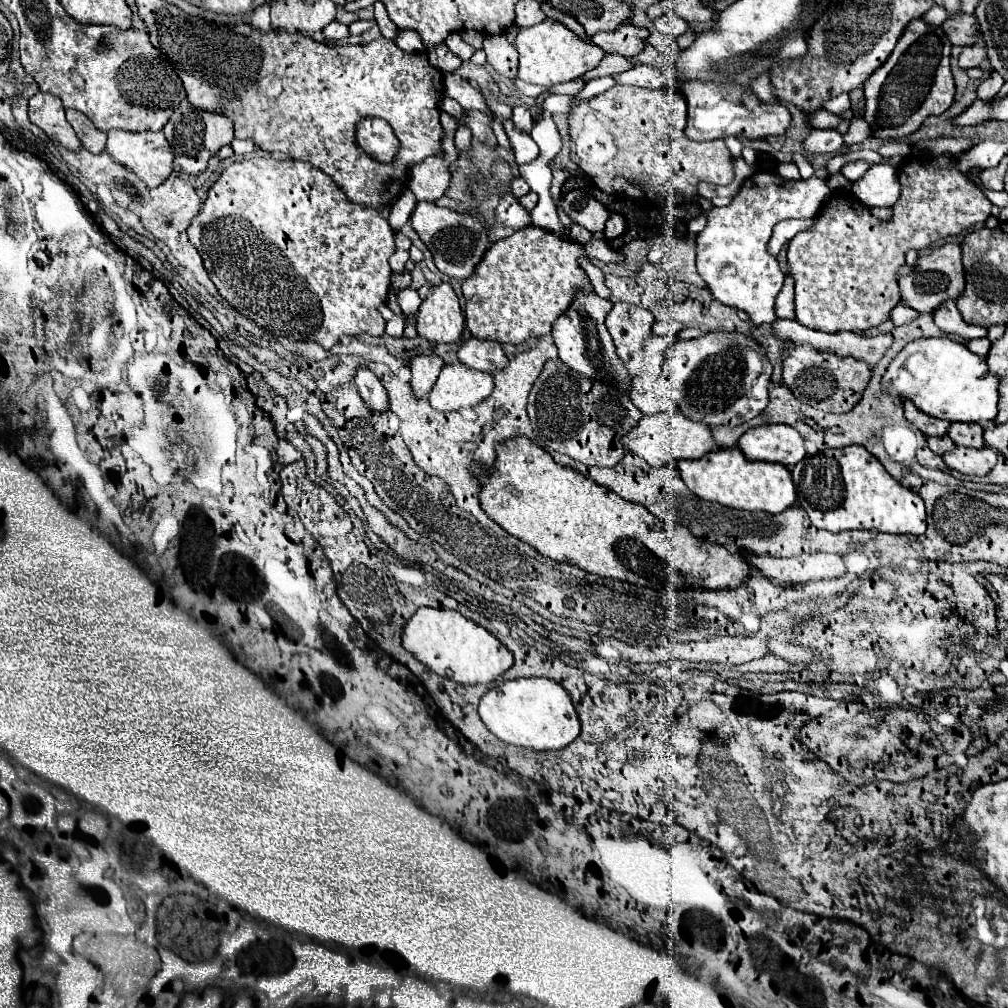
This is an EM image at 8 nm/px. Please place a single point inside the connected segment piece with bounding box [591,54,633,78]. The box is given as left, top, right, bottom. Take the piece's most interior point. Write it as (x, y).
(614, 63)

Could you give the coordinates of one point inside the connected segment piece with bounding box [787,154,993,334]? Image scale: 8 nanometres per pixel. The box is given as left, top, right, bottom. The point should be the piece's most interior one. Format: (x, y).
(845, 266)

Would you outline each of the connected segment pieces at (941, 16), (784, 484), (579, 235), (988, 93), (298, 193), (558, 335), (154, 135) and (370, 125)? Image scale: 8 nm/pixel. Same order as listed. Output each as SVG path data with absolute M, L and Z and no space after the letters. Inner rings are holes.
M933 6L929 12L923 14L923 20L929 22L929 24L933 24L933 26L939 26L945 18L947 18L947 12L943 8L939 8L939 6Z
M715 448L699 460L679 460L679 472L687 488L701 500L719 502L747 512L779 514L795 502L795 486L789 470L773 462L749 462L739 448Z
M571 224L571 232L569 232L569 236L575 240L575 242L579 242L579 244L587 244L589 240L591 240L591 232L587 232L587 228L583 230L583 228L579 228L579 224Z
M991 72L991 74L979 84L979 88L977 88L977 98L983 100L983 102L993 100L995 94L999 92L999 88L1003 86L1003 82L1005 82L1005 80L1003 80L997 72Z
M273 158L233 162L211 186L209 196L199 216L187 228L187 234L201 254L205 270L219 294L235 308L233 314L221 314L221 310L217 314L219 322L225 326L225 336L279 374L283 374L283 364L291 360L287 340L333 346L343 334L385 334L387 322L379 314L379 306L385 302L391 286L391 268L387 260L395 252L393 230L377 210L349 202L333 178L319 168L301 160ZM331 318L339 320L339 326L327 328L327 320Z
M579 292L563 316L559 316L553 324L553 340L559 348L559 358L573 370L577 370L583 378L589 380L613 380L623 392L631 392L631 378L629 370L621 362L615 352L615 342L611 340L605 328L605 316L611 310L611 302L599 298L597 294Z
M109 130L107 132L107 152L125 168L133 170L149 188L157 188L163 180L173 172L173 152L169 148L163 132L125 132L125 130Z
M371 118L357 124L357 142L379 162L389 162L399 146L391 126L381 118Z

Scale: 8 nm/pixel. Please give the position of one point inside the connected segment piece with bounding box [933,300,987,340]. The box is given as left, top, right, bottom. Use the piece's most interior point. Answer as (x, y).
(948, 318)

